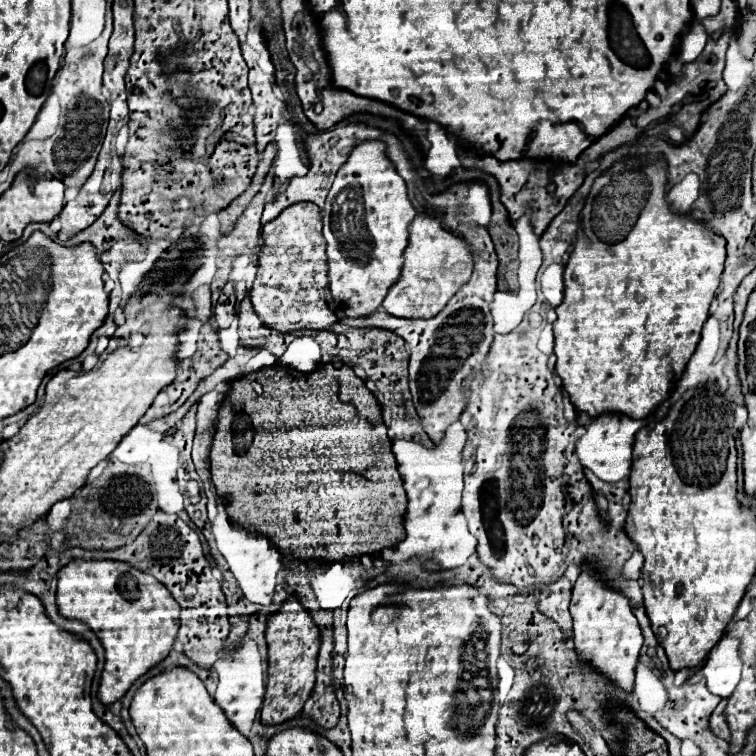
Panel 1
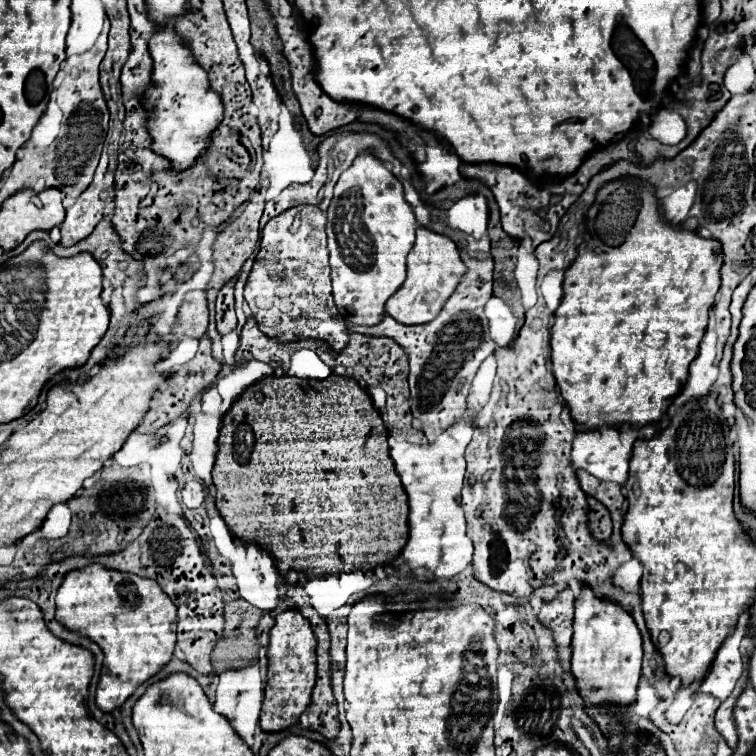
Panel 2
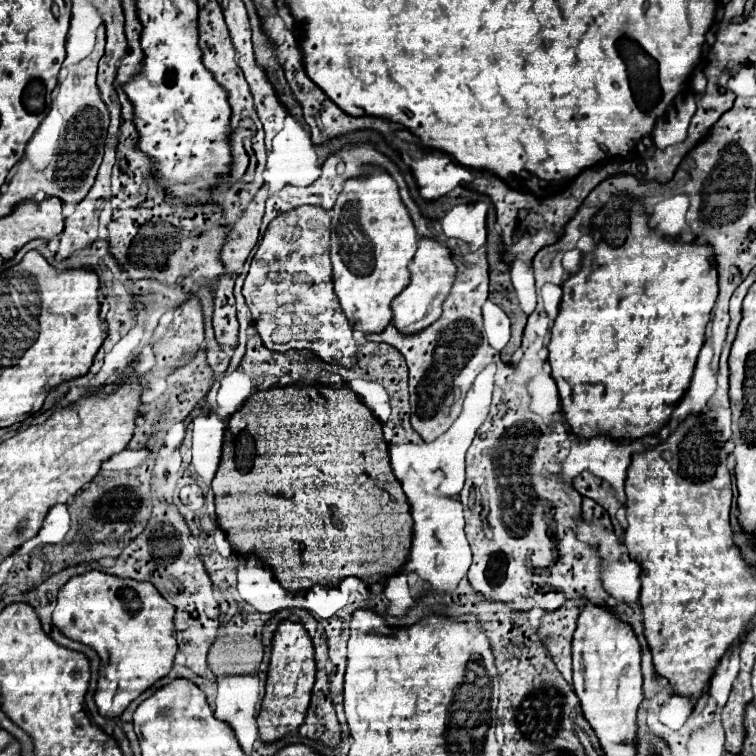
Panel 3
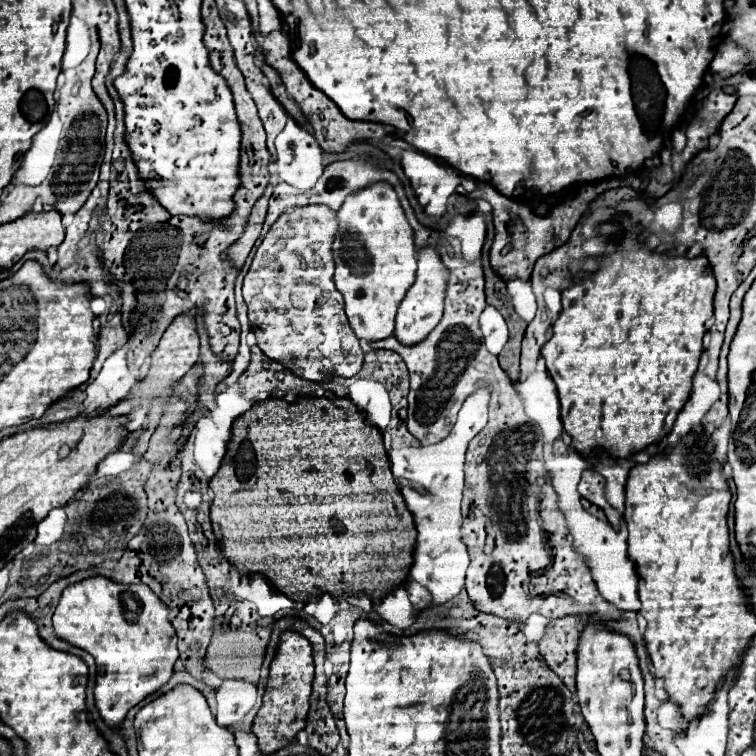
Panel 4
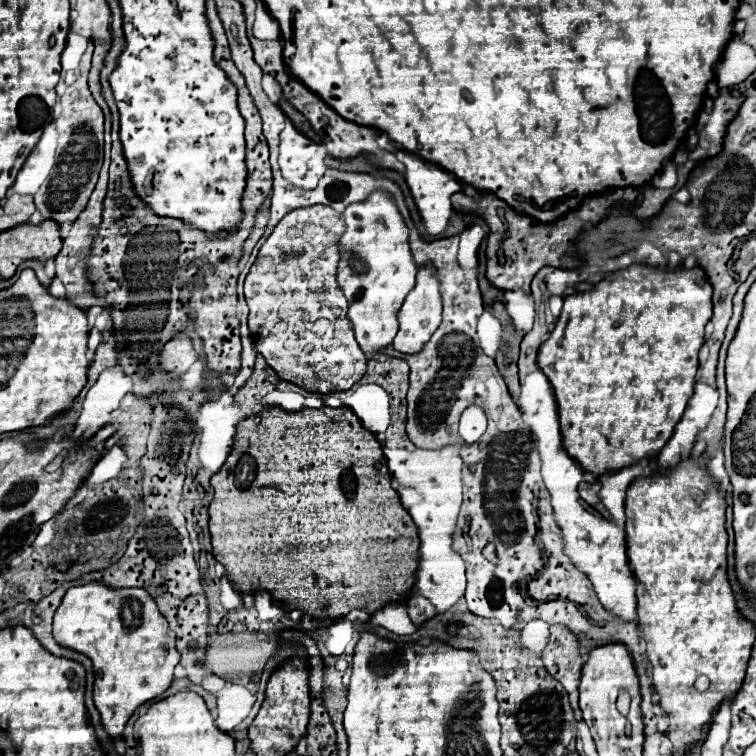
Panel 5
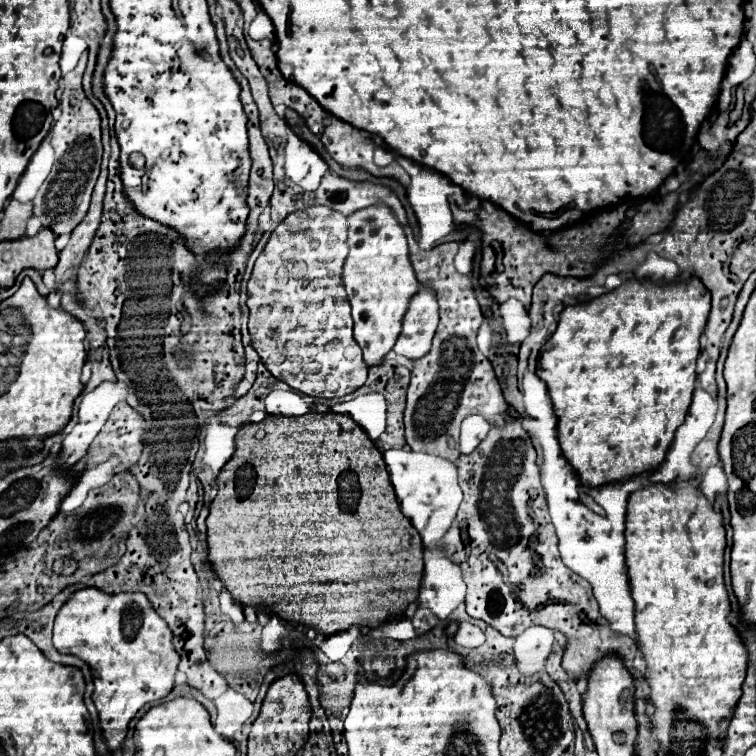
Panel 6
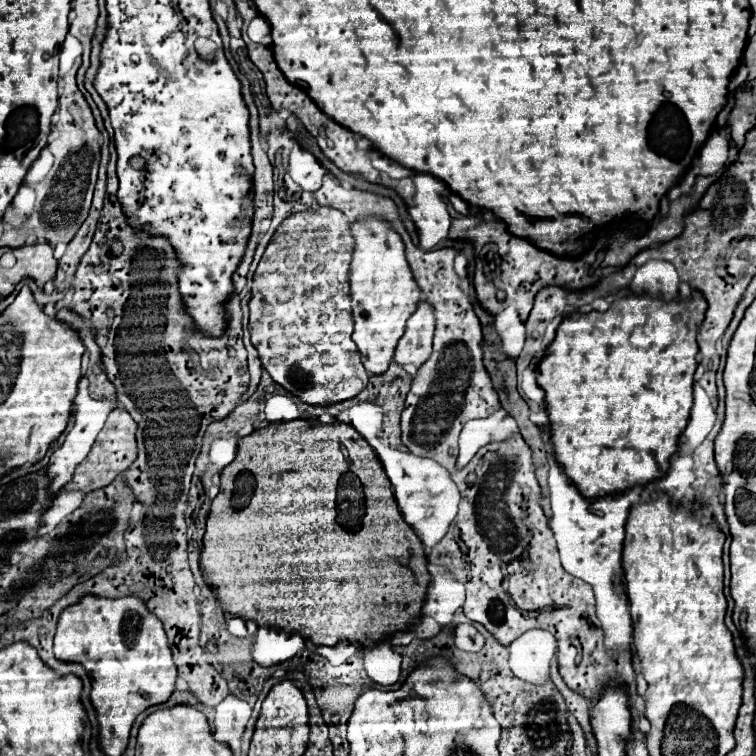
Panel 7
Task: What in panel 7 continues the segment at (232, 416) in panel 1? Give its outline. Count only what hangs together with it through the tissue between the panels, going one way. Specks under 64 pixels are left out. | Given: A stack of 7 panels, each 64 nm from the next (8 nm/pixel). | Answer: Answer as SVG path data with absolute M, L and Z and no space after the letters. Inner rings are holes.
M292 420L282 424L268 424L264 430L256 430L238 444L238 454L232 464L222 470L220 476L220 494L212 500L208 520L206 520L206 534L204 534L204 548L200 552L200 568L204 572L204 580L208 586L216 590L216 600L220 608L228 612L232 618L242 618L244 622L256 622L258 626L276 628L288 634L298 632L304 640L314 642L316 646L336 646L338 642L366 646L366 640L380 642L396 632L410 630L420 616L430 574L428 574L428 560L424 546L420 544L418 536L404 524L400 510L396 508L392 486L388 484L388 476L380 468L374 450L370 444L348 424L316 424L310 426L306 420Z

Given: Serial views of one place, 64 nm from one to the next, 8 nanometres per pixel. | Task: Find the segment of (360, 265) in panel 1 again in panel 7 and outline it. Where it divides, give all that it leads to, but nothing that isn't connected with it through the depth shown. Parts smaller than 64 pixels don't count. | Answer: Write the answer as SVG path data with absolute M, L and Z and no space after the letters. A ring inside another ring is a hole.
M368 218L360 224L352 224L352 236L356 240L350 264L350 292L356 322L352 340L358 346L366 372L370 376L380 376L388 370L394 348L406 330L406 320L416 312L422 292L406 262L402 238L396 236L384 220Z

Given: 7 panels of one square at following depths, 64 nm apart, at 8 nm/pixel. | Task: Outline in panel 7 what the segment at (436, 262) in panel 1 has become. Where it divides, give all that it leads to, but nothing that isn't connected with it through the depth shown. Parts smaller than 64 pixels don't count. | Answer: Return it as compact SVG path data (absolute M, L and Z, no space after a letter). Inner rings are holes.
M422 302L420 308L408 318L406 332L400 338L394 354L398 366L414 366L416 370L432 354L432 334L434 334L434 312L430 304Z

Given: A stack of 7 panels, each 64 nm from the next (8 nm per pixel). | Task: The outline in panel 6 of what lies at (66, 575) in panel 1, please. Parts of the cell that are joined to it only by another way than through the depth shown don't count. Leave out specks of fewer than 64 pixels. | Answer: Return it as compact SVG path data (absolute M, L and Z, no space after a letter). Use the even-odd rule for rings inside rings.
M84 588L60 608L54 622L54 648L60 654L74 654L84 660L94 676L94 706L100 714L104 740L116 752L136 712L170 694L180 656L172 648L172 632L150 608L142 592L108 596L98 588Z

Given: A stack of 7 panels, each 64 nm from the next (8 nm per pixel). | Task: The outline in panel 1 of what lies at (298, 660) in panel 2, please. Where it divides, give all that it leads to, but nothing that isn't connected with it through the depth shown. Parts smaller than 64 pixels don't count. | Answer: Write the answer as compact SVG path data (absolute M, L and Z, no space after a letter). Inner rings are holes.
M292 596L282 604L282 610L268 618L266 630L268 642L268 682L266 698L260 710L262 724L282 724L296 718L306 700L312 694L316 682L316 656L320 648L320 630L314 626L310 612L304 612L304 606Z

